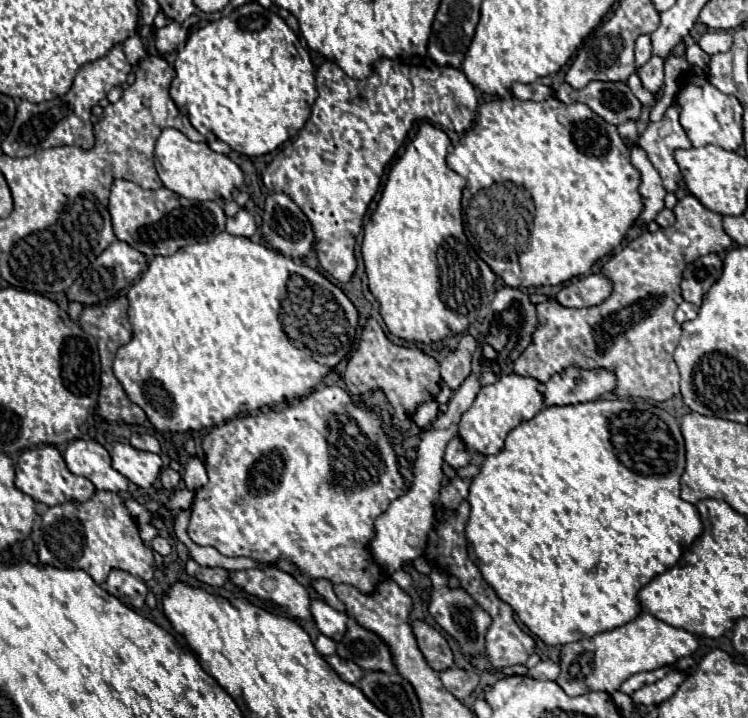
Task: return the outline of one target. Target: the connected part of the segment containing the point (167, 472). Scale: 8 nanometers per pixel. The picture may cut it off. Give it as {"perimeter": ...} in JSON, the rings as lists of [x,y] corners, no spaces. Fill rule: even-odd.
{"perimeter":[[[164,469],[162,475],[160,475],[160,481],[162,481],[162,487],[172,493],[172,491],[176,491],[178,485],[180,485],[180,475],[178,475],[176,471],[172,471],[172,469]]]}

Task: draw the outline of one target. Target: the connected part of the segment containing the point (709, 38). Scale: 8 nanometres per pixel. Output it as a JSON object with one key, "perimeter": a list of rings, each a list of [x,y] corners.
{"perimeter":[[[708,31],[706,35],[702,35],[702,39],[698,41],[698,45],[708,53],[708,55],[716,55],[716,53],[724,53],[730,49],[732,45],[732,35],[728,31]]]}

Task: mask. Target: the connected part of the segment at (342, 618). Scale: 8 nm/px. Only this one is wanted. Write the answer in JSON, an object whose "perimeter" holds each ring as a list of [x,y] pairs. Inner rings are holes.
{"perimeter":[[[314,599],[312,601],[312,607],[310,607],[312,615],[314,615],[314,621],[318,625],[318,629],[330,637],[332,641],[340,641],[346,633],[346,621],[348,621],[348,615],[342,615],[340,611],[332,609],[328,603],[320,601],[320,599]]]}

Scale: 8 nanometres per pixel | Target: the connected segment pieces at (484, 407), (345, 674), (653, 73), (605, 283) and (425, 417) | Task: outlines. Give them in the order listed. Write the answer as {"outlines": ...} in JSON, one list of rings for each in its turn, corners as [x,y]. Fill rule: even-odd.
{"outlines":[[[[504,375],[494,385],[486,385],[476,395],[472,407],[458,423],[458,435],[470,453],[498,455],[504,449],[506,435],[526,419],[532,419],[544,407],[536,379],[522,379],[518,375]]],[[[330,655],[326,657],[326,663],[338,673],[338,677],[346,683],[358,683],[358,679],[364,675],[364,671],[356,665],[356,663],[350,663],[338,655]]],[[[650,57],[650,61],[640,69],[640,79],[644,89],[656,95],[664,85],[664,59]]],[[[588,273],[578,279],[570,279],[554,297],[564,307],[592,307],[606,301],[612,293],[612,283],[602,273]]],[[[426,401],[426,403],[418,405],[418,415],[420,415],[420,427],[428,427],[438,415],[438,403]]]]}

